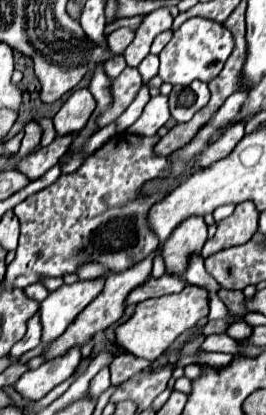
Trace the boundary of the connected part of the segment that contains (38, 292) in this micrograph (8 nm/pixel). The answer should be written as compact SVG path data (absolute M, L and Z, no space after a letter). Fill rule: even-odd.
M31 284L29 288L25 288L25 294L37 302L43 302L49 296L49 290L43 284Z

